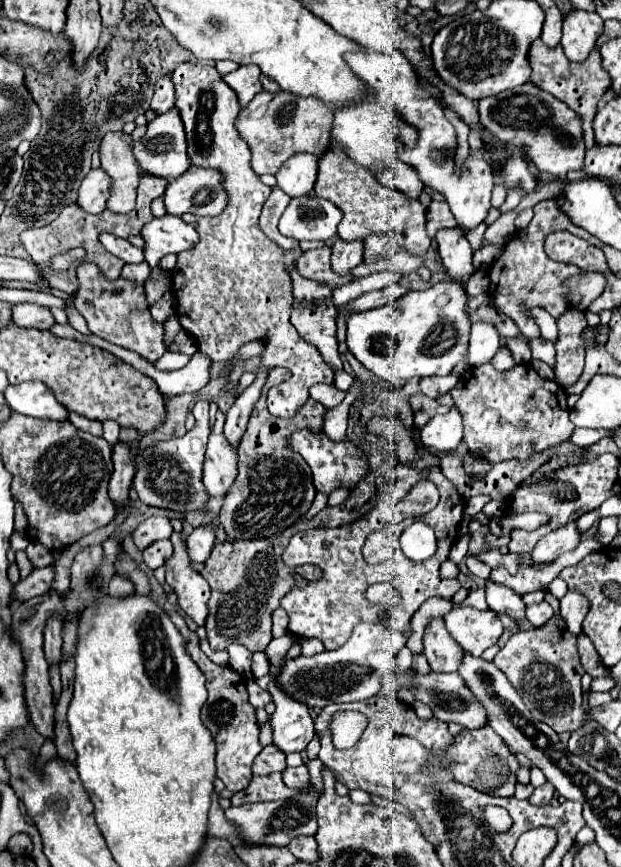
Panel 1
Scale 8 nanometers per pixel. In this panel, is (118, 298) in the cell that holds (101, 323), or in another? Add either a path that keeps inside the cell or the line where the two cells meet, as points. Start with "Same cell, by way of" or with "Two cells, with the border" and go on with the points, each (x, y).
Same cell, by way of (109, 324)

